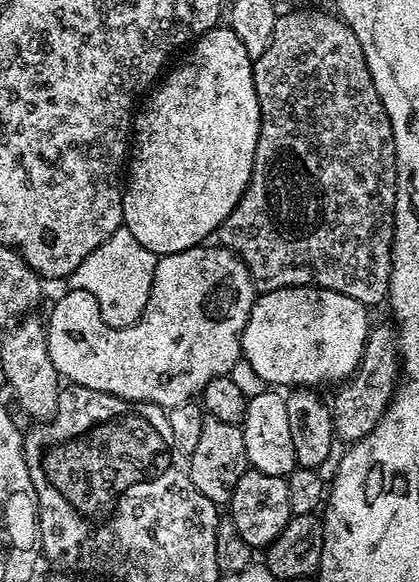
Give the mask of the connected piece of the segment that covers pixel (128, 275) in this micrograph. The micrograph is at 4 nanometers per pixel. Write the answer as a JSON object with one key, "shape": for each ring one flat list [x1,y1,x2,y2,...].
{"shape":[[123,228,114,232,106,244,98,244,78,268,66,279,66,286,72,290,81,290,96,301,98,316,116,330,124,330,134,325,146,308,146,300,150,300,150,288,154,284,154,268,157,254,150,252,128,230]]}

